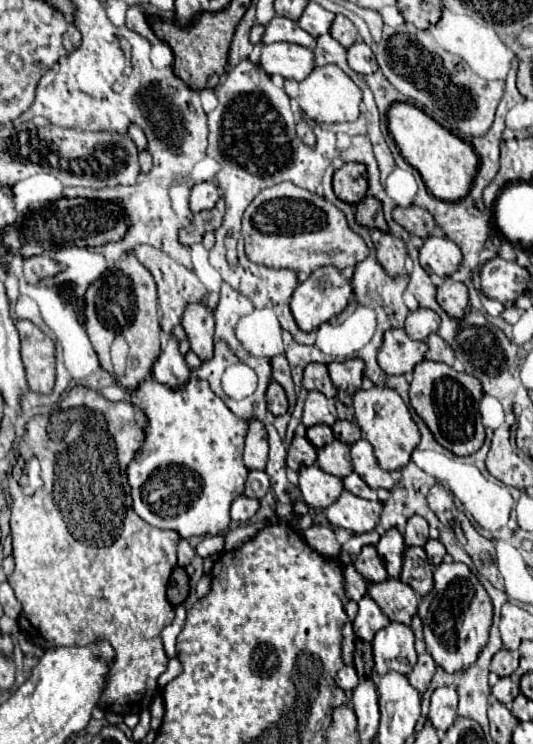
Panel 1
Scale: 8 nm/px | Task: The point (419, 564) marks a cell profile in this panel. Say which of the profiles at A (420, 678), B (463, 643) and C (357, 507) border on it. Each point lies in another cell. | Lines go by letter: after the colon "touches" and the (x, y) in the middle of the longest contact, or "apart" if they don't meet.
A: apart
B: touches (433, 583)
C: apart

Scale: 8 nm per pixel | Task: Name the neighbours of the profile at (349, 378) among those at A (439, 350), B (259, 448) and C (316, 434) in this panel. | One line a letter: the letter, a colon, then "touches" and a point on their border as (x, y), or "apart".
A: apart
B: apart
C: apart

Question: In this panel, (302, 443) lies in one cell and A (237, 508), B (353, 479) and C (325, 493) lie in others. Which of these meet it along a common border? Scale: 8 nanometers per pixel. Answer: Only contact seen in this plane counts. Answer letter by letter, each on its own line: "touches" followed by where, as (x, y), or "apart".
A: apart
B: apart
C: touches (305, 466)

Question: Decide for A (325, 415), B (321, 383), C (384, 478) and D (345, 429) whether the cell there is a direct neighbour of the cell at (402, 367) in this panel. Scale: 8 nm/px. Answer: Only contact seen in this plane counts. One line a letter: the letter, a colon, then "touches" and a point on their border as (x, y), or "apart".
A: apart
B: apart
C: apart
D: apart

